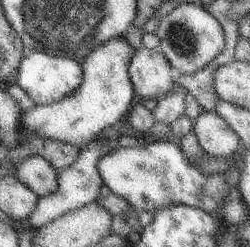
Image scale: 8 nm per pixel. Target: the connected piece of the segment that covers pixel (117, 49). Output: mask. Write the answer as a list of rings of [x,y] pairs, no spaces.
[[[124,37],[100,45],[84,59],[81,65],[83,83],[76,91],[56,103],[34,105],[32,109],[22,111],[18,137],[26,141],[38,135],[40,139],[70,143],[82,149],[106,127],[120,126],[125,121],[124,114],[130,111],[137,99],[128,73],[128,63],[134,53],[132,45]]]

